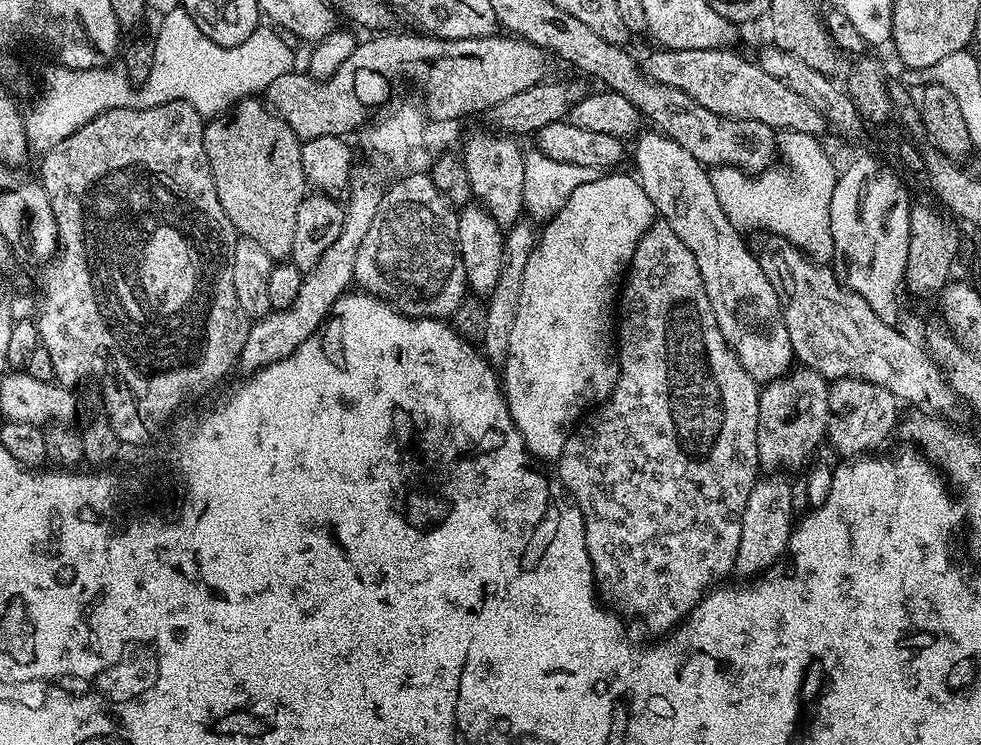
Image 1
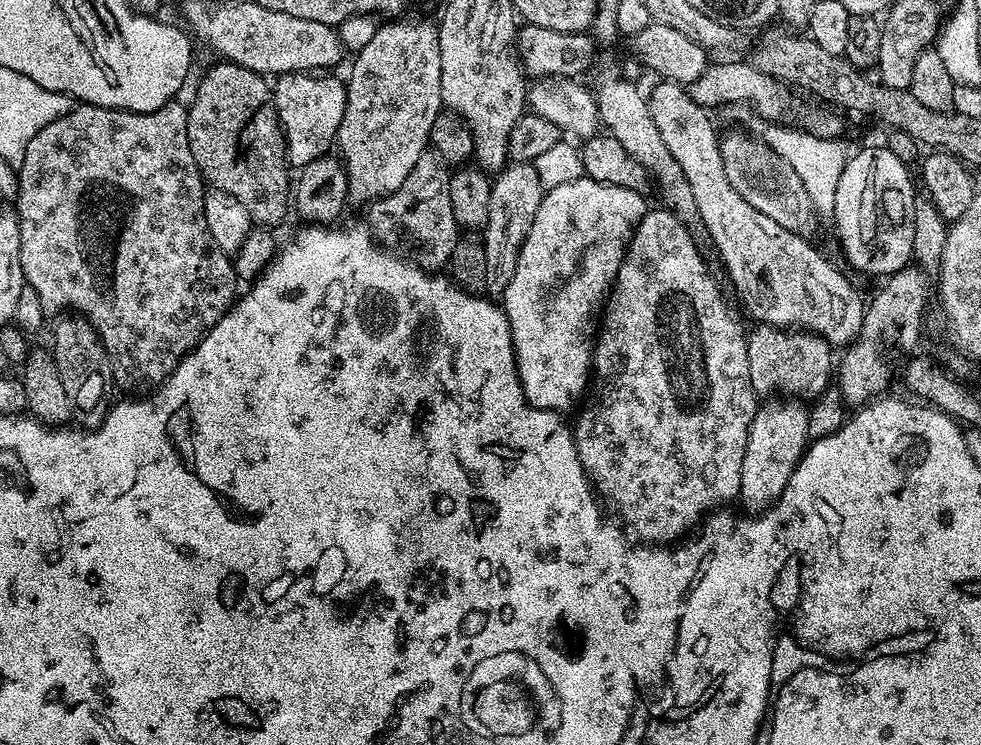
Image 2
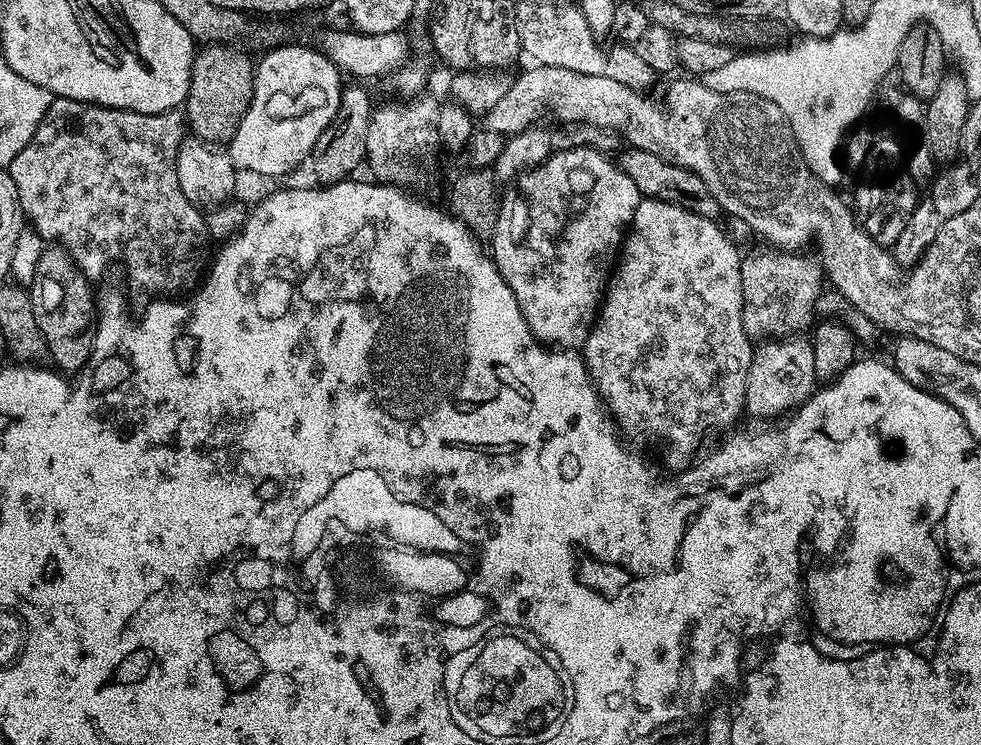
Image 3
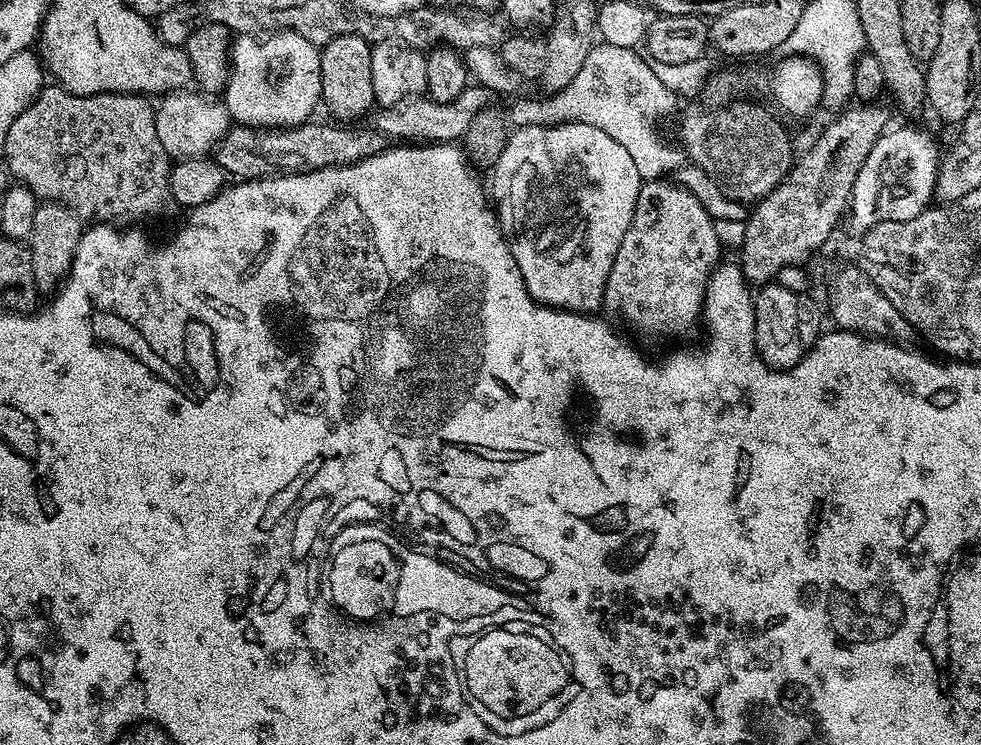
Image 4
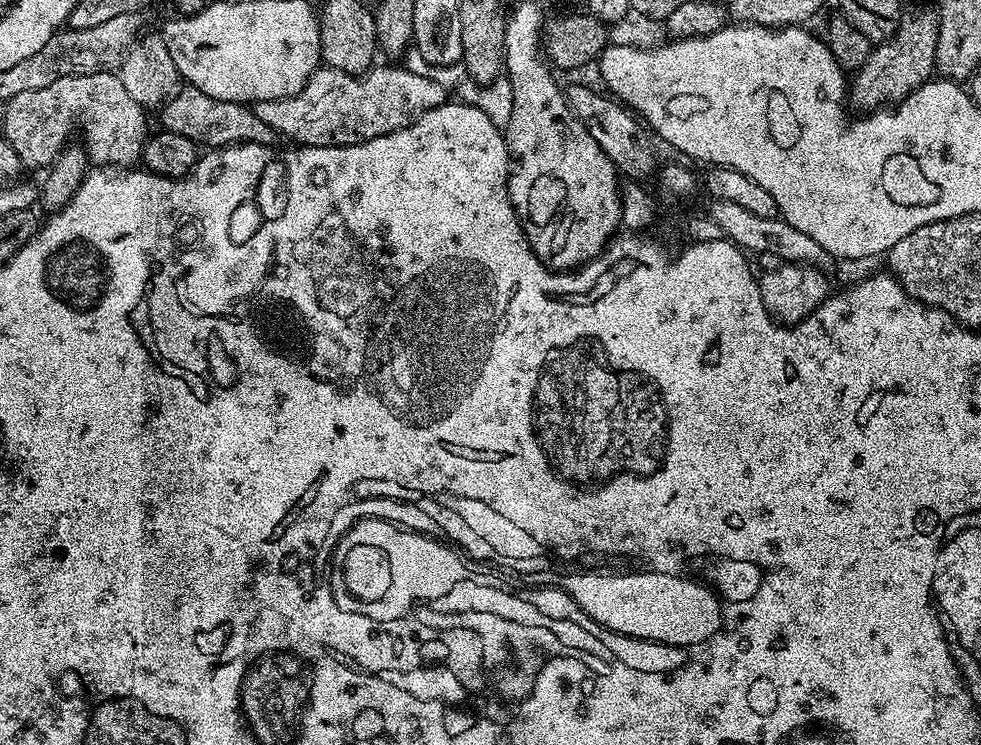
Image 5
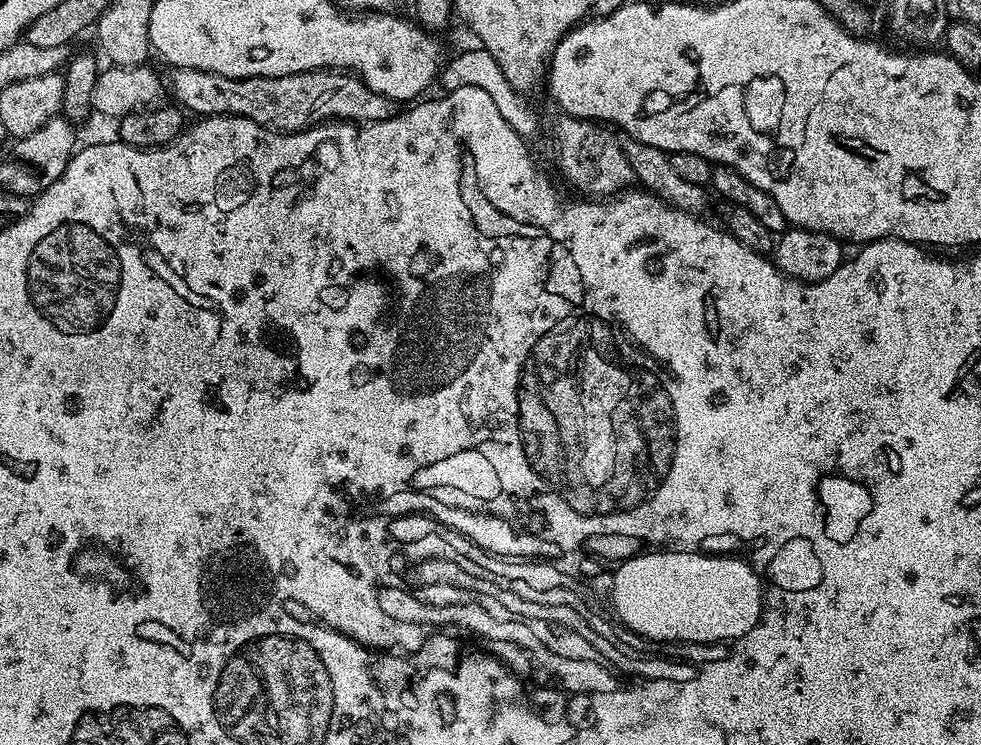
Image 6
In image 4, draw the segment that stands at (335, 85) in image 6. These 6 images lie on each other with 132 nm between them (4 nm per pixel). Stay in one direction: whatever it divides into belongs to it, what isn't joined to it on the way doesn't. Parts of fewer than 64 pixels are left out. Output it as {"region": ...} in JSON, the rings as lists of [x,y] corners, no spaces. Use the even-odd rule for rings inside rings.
{"region":[[[470,86],[454,98],[454,102],[436,102],[427,98],[413,98],[403,104],[384,106],[375,113],[376,131],[384,133],[389,138],[398,136],[408,142],[456,142],[467,134],[470,124],[478,112],[490,104],[490,92],[481,86]]]}

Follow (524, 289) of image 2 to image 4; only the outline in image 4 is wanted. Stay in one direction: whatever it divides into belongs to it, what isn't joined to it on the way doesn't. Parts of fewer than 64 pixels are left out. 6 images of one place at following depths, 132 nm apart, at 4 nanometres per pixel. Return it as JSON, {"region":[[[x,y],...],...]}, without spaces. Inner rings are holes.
{"region":[[[528,124],[524,128],[516,129],[509,138],[509,142],[502,150],[496,164],[490,168],[490,174],[492,174],[490,200],[494,205],[496,223],[500,225],[504,241],[510,246],[510,254],[514,254],[514,262],[522,274],[522,282],[526,282],[526,290],[536,300],[536,303],[545,304],[547,308],[560,308],[564,312],[596,314],[601,311],[604,303],[604,287],[610,278],[610,266],[614,266],[614,258],[618,258],[618,246],[622,246],[622,237],[626,235],[626,230],[630,230],[630,218],[634,218],[638,190],[642,183],[631,156],[621,143],[606,134],[606,130],[586,124]]]}

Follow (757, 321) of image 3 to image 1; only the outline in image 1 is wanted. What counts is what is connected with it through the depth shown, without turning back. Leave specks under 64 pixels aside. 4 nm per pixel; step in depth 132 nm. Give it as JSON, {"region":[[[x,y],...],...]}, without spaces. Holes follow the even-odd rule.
{"region":[[[793,367],[785,376],[760,388],[758,398],[758,454],[760,468],[768,474],[780,474],[784,468],[803,469],[817,449],[825,443],[830,418],[830,384],[812,368]]]}

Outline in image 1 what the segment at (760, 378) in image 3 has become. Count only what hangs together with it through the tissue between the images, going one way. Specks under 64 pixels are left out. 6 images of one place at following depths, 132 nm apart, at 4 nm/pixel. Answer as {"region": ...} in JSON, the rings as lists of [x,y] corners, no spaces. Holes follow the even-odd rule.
{"region":[[[768,474],[757,479],[746,498],[746,510],[742,514],[742,538],[738,542],[735,571],[748,576],[747,578],[756,578],[767,572],[787,553],[788,539],[791,538],[794,527],[792,508],[794,491],[786,477],[784,474]]]}

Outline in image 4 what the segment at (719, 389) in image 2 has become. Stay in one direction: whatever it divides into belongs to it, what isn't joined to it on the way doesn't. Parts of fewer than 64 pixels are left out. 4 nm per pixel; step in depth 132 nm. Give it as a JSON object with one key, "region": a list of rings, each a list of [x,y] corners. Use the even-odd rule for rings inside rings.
{"region":[[[645,179],[638,190],[638,202],[634,218],[630,218],[630,230],[618,246],[618,258],[610,266],[610,278],[604,287],[605,309],[621,316],[630,327],[644,336],[680,336],[702,320],[704,295],[712,270],[721,263],[720,236],[716,233],[717,221],[694,198],[690,190],[671,179]]]}

